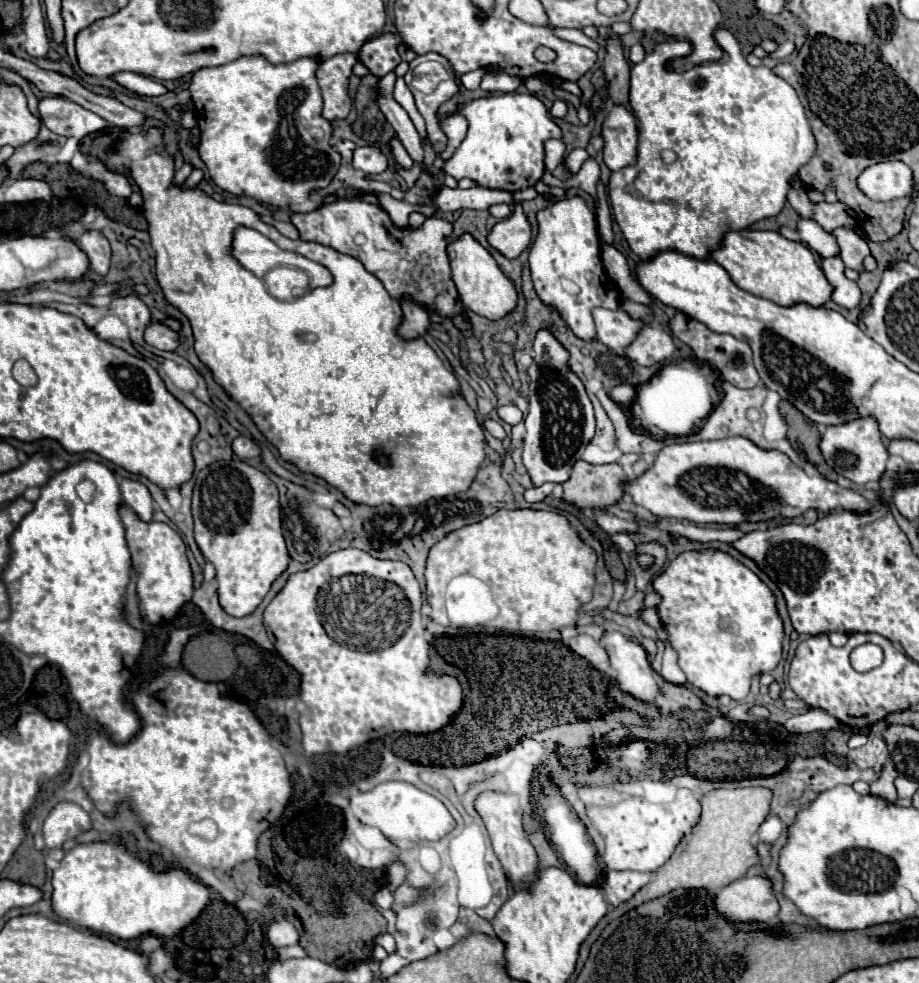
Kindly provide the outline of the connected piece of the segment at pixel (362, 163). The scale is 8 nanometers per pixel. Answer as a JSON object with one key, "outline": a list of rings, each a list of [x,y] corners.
{"outline":[[[358,147],[354,153],[354,167],[364,171],[366,175],[376,175],[386,171],[388,159],[378,147]]]}

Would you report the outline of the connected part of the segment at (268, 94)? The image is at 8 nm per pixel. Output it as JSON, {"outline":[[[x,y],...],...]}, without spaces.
{"outline":[[[242,57],[220,67],[200,69],[192,75],[190,95],[200,127],[198,151],[212,181],[220,189],[238,197],[254,197],[262,203],[284,207],[296,213],[308,213],[318,207],[318,203],[308,201],[310,191],[326,187],[340,167],[340,153],[330,147],[330,121],[320,115],[322,93],[314,77],[314,71],[320,63],[320,57],[300,57],[292,63],[280,65],[268,63],[264,57]]]}

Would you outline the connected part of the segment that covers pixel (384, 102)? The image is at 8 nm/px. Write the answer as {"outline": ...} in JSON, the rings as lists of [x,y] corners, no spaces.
{"outline":[[[388,73],[378,81],[378,89],[382,91],[382,97],[380,97],[380,103],[378,103],[380,111],[384,113],[384,117],[396,129],[396,133],[398,133],[402,145],[406,147],[406,151],[410,153],[410,157],[424,167],[424,151],[422,151],[422,145],[420,145],[420,137],[418,137],[408,113],[392,97],[394,83],[396,83],[396,73]]]}

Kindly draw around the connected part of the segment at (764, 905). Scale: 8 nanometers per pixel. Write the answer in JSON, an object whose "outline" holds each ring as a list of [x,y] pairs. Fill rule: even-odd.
{"outline":[[[742,877],[716,895],[716,909],[728,923],[768,923],[778,915],[778,901],[766,877]]]}

